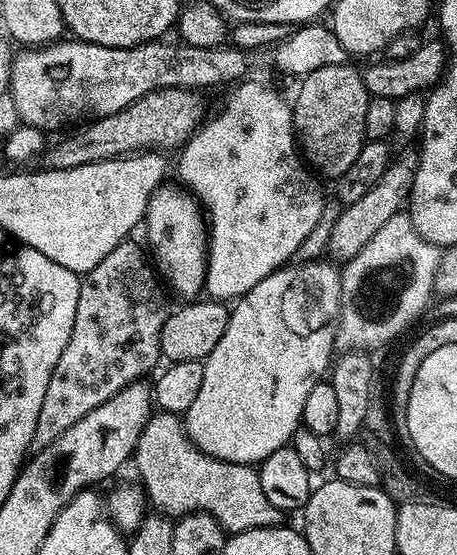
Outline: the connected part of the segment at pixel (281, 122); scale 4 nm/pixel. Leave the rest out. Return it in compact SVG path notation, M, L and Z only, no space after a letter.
M243 79L229 90L230 93L222 101L222 106L215 111L214 114L207 116L202 124L198 126L198 130L182 146L178 157L178 177L183 186L201 204L204 210L205 220L208 222L208 248L206 251L206 277L204 293L207 298L223 303L233 302L235 299L245 295L248 291L252 291L252 287L256 287L256 283L260 283L260 279L264 279L270 273L275 273L277 269L281 269L297 254L300 243L304 243L304 239L312 232L312 227L316 227L316 223L320 223L320 215L322 209L328 203L327 198L322 198L323 182L312 172L309 164L304 160L298 143L298 138L294 131L294 111L289 100L286 101L273 89L270 85L265 85L262 81L250 81L251 79Z

